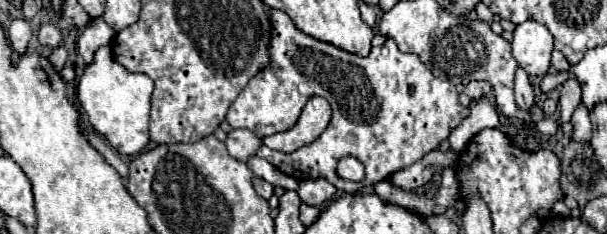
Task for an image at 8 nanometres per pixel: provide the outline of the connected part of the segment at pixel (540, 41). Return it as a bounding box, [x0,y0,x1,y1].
[512,21,554,77]

